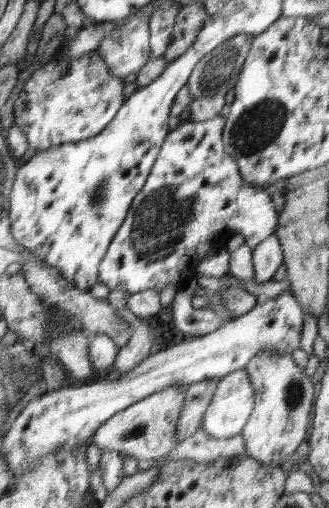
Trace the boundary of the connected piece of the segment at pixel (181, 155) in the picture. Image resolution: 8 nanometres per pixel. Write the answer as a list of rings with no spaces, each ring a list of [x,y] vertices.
[[[216,115],[214,118],[208,120],[190,120],[188,122],[181,122],[176,124],[174,132],[170,131],[170,136],[166,136],[166,148],[162,149],[162,156],[157,156],[158,164],[154,163],[154,176],[150,176],[150,180],[146,179],[146,188],[142,187],[142,192],[138,192],[138,200],[134,201],[134,212],[130,212],[130,216],[126,216],[126,224],[122,224],[122,232],[118,233],[118,240],[114,240],[114,244],[109,244],[110,256],[106,256],[106,260],[102,261],[102,280],[97,280],[100,284],[112,290],[122,290],[128,294],[135,294],[149,290],[156,290],[161,292],[166,284],[178,286],[180,282],[184,282],[186,278],[196,274],[196,266],[206,255],[214,253],[224,248],[226,242],[234,236],[234,234],[242,234],[250,247],[253,249],[258,246],[265,238],[274,235],[274,231],[278,228],[279,213],[272,203],[271,193],[266,193],[265,188],[254,187],[246,183],[244,177],[241,176],[237,160],[229,155],[224,149],[224,128],[225,118],[221,115]]]

